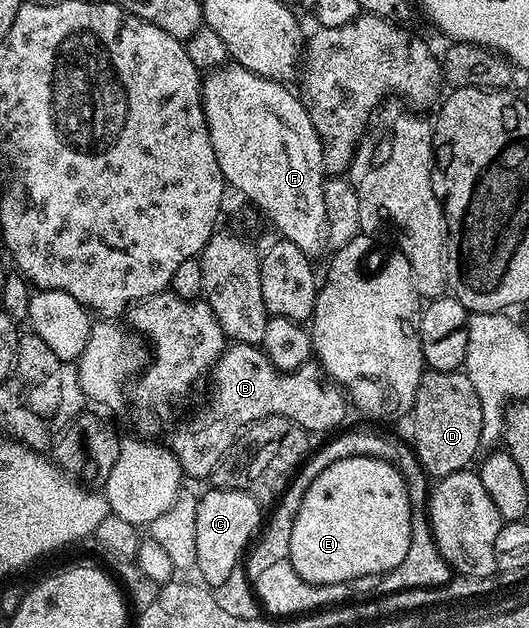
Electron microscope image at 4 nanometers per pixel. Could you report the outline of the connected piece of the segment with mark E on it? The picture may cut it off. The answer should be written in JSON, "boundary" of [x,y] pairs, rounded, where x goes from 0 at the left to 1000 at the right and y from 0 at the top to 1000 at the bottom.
{"boundary":[[[718,728],[639,731],[631,737],[624,737],[624,744],[616,744],[616,750],[609,750],[609,756],[601,756],[601,763],[594,763],[594,769],[586,769],[586,775],[578,775],[578,788],[571,788],[563,820],[556,820],[556,847],[548,850],[548,877],[543,893],[556,903],[556,909],[563,909],[563,916],[571,916],[571,922],[595,932],[629,932],[648,925],[679,927],[681,919],[707,917],[705,920],[709,920],[713,916],[735,912],[745,903],[752,903],[752,896],[760,896],[767,890],[767,877],[775,877],[777,831],[779,803],[771,793],[771,771],[766,769],[764,758],[737,736],[724,734]]]}

